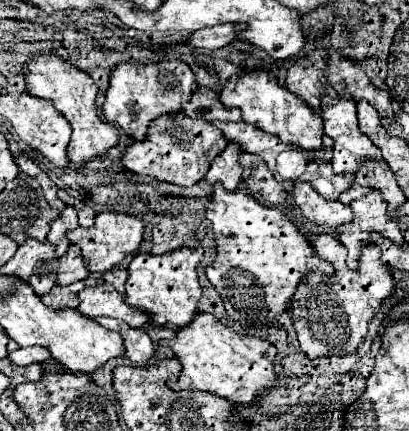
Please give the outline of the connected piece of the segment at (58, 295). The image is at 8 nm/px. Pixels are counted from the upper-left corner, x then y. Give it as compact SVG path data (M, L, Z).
M79 280L71 286L59 286L55 284L51 288L49 294L45 294L41 300L43 304L47 306L53 306L53 308L77 308L79 306L79 298L77 294L85 288L85 280Z

